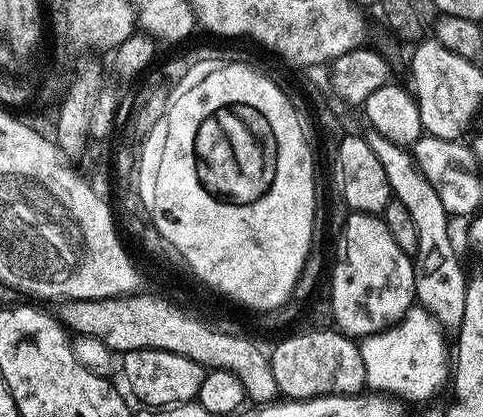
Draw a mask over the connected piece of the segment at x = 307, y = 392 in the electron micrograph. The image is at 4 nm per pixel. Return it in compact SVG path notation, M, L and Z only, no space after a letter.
M331 330L308 331L305 335L292 335L270 351L274 380L277 381L277 389L281 396L292 401L303 401L319 399L326 395L359 395L365 390L366 369L362 365L362 353L357 340L339 330Z

